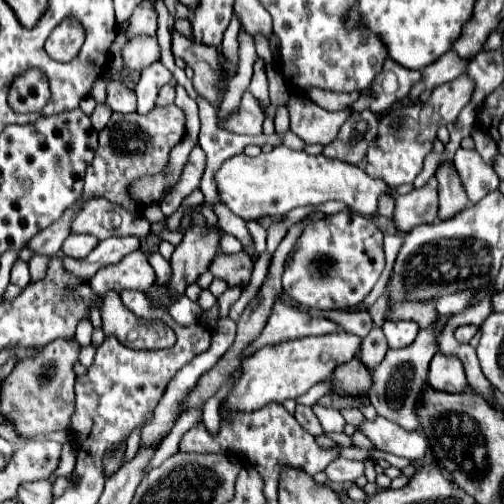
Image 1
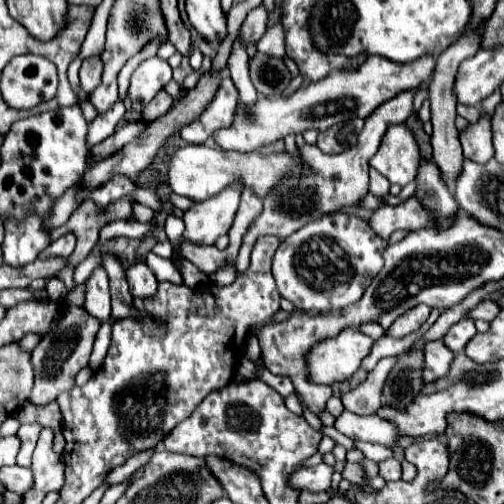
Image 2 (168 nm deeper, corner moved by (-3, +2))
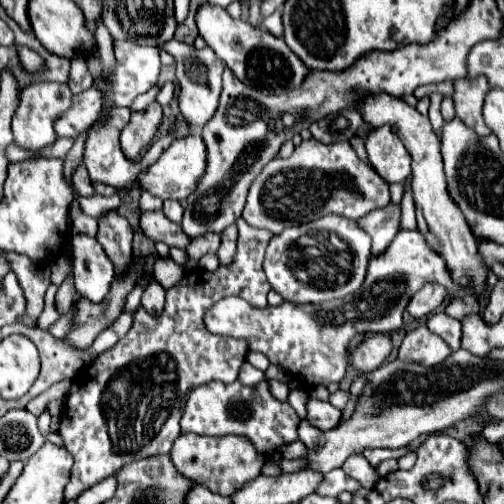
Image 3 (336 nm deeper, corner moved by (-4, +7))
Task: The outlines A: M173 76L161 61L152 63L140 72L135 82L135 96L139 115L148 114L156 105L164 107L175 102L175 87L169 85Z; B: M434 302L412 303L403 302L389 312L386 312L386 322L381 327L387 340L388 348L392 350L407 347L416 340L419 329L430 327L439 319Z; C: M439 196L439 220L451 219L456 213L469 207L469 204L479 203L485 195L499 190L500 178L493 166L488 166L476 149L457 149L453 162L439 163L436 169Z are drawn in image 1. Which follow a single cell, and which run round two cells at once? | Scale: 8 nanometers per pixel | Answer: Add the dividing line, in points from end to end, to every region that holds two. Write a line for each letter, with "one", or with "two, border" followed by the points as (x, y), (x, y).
A: two, border (168, 84), (165, 84), (157, 92), (155, 105)
B: two, border (386, 320), (397, 318), (411, 319), (420, 328)
C: two, border (453, 162), (462, 183), (469, 203)

